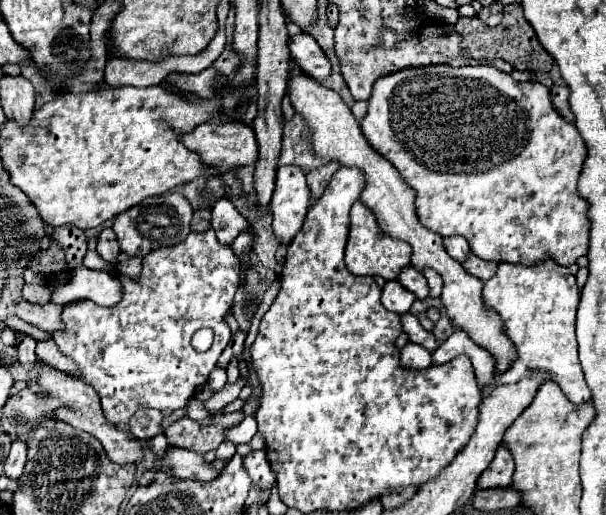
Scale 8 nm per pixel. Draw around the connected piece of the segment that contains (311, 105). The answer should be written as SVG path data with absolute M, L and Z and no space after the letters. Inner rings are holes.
M292 60L290 80L288 80L288 98L294 106L294 110L304 118L306 126L310 128L312 152L316 156L326 156L330 160L336 160L342 166L354 166L354 168L362 170L366 184L360 194L360 202L374 212L380 230L384 234L400 238L412 246L412 266L416 270L432 268L442 276L444 288L442 288L440 298L442 298L442 304L446 308L450 322L456 328L464 330L478 346L486 348L492 354L492 358L496 360L494 380L484 386L484 396L488 396L494 390L500 374L504 374L512 366L514 358L518 358L518 356L516 356L516 346L510 342L510 338L504 332L502 318L498 318L498 312L490 310L482 298L482 286L484 286L482 280L468 274L460 262L456 262L454 258L448 256L446 248L442 246L442 236L434 234L432 230L428 230L420 224L418 214L416 214L416 204L414 204L416 202L414 188L408 186L408 182L398 174L398 170L390 162L386 162L386 158L368 144L368 140L364 138L364 134L360 130L360 124L356 122L354 114L350 112L350 108L346 106L346 102L340 98L338 92L324 88L320 82L306 76Z

